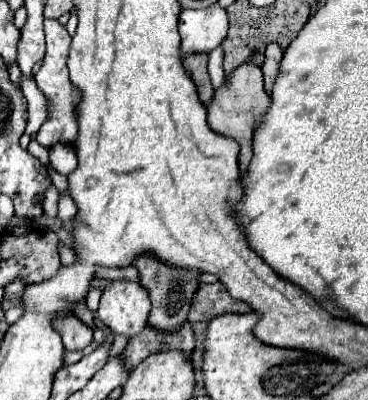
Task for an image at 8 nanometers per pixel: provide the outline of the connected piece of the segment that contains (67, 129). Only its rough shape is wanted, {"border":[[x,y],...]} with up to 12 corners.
{"border":[[45,19],[37,87],[51,99],[43,147],[75,143],[79,91],[69,81],[67,29]]}

